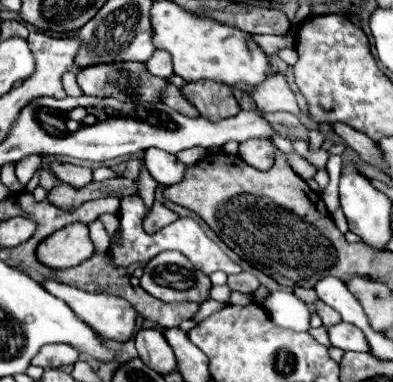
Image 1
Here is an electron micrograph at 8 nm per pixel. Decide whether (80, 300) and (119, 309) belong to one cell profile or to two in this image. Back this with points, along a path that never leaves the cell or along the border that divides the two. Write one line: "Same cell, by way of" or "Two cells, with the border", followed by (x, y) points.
Same cell, by way of (100, 308)

